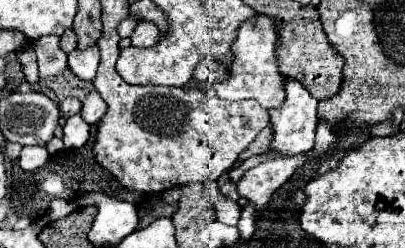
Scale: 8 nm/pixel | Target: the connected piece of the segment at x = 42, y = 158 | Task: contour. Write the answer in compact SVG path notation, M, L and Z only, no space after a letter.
M26 146L26 148L22 148L18 160L24 170L36 170L36 168L44 166L48 162L48 158L50 158L50 154L48 154L46 146Z

